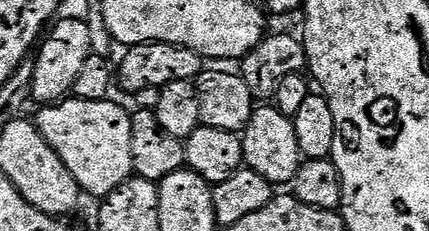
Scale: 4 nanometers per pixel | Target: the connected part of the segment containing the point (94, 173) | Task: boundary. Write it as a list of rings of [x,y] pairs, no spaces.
[[[65,97],[59,103],[49,103],[34,115],[37,129],[46,137],[50,149],[62,157],[62,165],[70,169],[74,181],[85,196],[103,197],[114,193],[118,185],[133,178],[132,154],[130,153],[129,108],[119,107],[111,98],[86,101]]]

